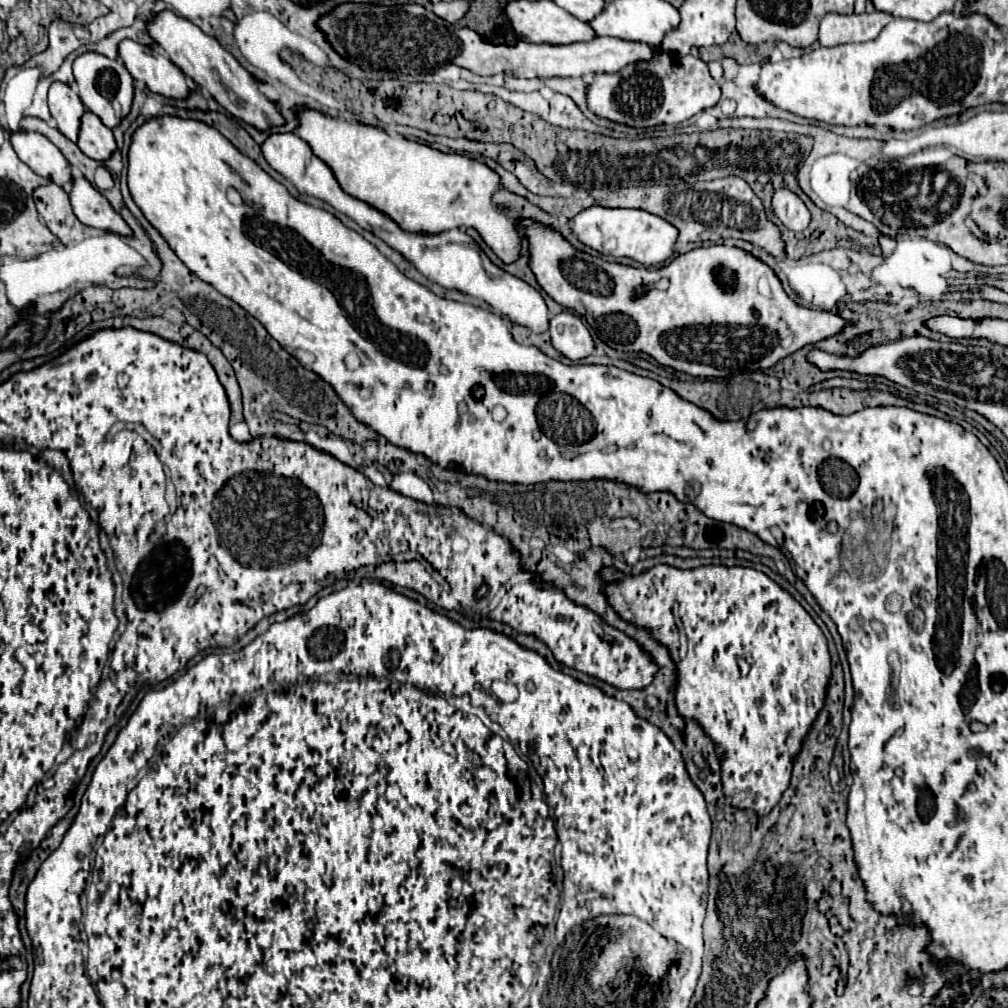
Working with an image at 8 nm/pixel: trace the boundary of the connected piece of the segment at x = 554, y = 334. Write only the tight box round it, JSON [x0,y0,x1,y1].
[548,310,594,360]

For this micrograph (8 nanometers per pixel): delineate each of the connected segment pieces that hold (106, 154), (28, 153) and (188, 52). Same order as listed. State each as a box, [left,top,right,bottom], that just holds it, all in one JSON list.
[[78,112,116,162],[10,132,72,186],[148,12,286,132]]

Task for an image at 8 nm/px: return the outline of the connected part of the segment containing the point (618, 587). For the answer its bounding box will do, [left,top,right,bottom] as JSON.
[602,566,830,816]

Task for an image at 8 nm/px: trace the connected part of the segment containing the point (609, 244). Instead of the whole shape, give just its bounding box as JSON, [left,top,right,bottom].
[570,206,678,266]

